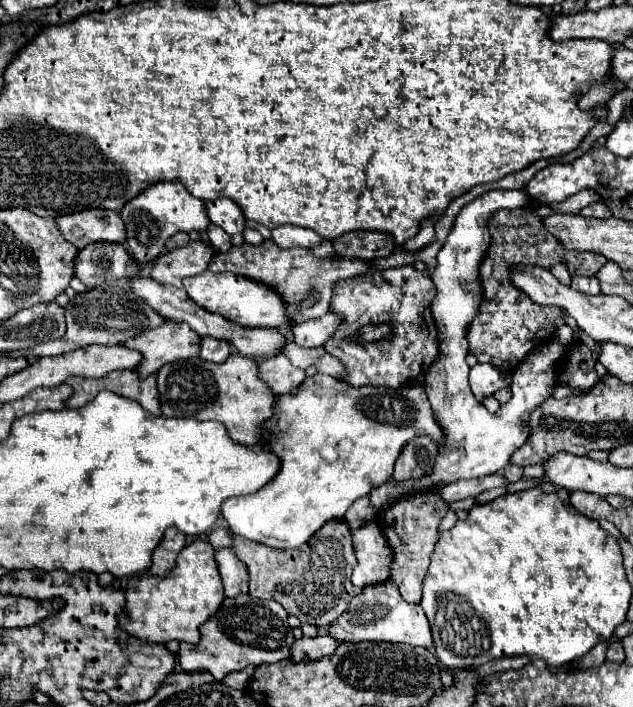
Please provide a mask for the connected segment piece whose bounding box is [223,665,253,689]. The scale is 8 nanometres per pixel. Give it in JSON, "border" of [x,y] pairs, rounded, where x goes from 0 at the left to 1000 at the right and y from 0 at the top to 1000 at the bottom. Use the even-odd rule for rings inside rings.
{"border":[[[393,941],[393,946],[381,946],[381,949],[374,949],[374,952],[362,952],[362,958],[355,958],[352,963],[355,963],[355,969],[362,969],[362,972],[387,975],[387,972],[393,969],[393,963],[397,963],[397,952],[400,952],[400,946],[397,946],[397,941]]]}

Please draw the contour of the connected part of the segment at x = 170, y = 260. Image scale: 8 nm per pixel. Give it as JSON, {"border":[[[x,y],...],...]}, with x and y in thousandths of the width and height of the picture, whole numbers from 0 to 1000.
{"border":[[[311,338],[299,341],[289,352],[273,352],[254,364],[248,364],[248,372],[239,383],[239,392],[258,403],[270,403],[286,409],[289,395],[299,389],[321,386],[330,378],[330,366],[340,361],[340,352]]]}

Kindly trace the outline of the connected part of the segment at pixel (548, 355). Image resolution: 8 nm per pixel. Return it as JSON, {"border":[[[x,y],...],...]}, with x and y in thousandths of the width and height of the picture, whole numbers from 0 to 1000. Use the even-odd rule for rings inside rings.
{"border":[[[829,267],[766,270],[763,276],[750,279],[725,298],[706,341],[690,358],[690,375],[687,383],[681,386],[681,395],[690,406],[690,417],[681,429],[681,440],[694,468],[694,502],[678,519],[668,547],[684,573],[684,581],[690,584],[690,595],[697,595],[697,604],[703,607],[703,627],[694,629],[690,658],[684,663],[684,672],[671,675],[671,680],[659,680],[652,683],[652,689],[608,683],[599,692],[589,692],[583,703],[596,720],[602,720],[602,714],[611,714],[615,709],[627,709],[627,703],[640,697],[656,697],[659,692],[687,692],[687,686],[697,683],[716,683],[725,678],[757,678],[795,666],[795,661],[807,652],[807,644],[836,621],[839,584],[848,581],[870,562],[877,547],[883,547],[880,513],[896,502],[896,491],[880,482],[867,488],[855,488],[855,494],[845,494],[842,499],[836,499],[836,505],[829,505],[829,511],[823,511],[823,516],[810,528],[810,550],[807,550],[810,562],[798,573],[791,573],[785,584],[773,584],[747,562],[738,542],[741,488],[735,474],[741,468],[744,454],[754,448],[763,426],[757,375],[776,347],[769,313],[788,293],[814,296],[814,293],[829,293],[836,287],[839,279],[836,273],[829,273]]]}

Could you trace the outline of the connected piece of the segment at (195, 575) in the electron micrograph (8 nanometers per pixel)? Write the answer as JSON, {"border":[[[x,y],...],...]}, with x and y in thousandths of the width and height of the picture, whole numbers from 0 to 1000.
{"border":[[[308,762],[280,788],[280,799],[267,816],[242,816],[235,810],[210,813],[197,833],[197,864],[188,873],[191,890],[204,893],[220,907],[229,909],[267,909],[295,907],[311,909],[318,904],[314,887],[336,873],[355,847],[352,825],[340,796],[340,777],[330,765]]]}

